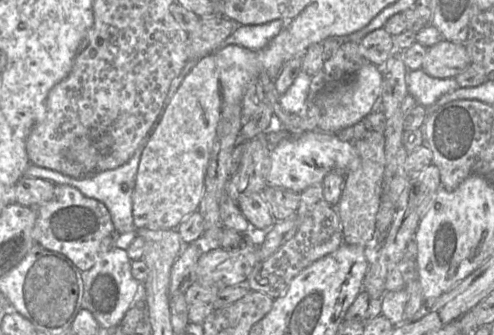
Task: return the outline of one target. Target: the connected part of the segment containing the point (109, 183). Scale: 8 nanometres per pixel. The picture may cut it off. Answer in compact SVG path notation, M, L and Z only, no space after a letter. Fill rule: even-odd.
M145 137L132 157L123 165L118 168L99 172L90 176L83 178L75 179L69 176L66 176L57 171L41 168L36 165L30 164L26 171L25 175L35 178L44 179L50 181L54 184L66 184L78 189L84 196L96 199L102 202L108 209L111 219L114 224L115 231L119 234L126 234L136 230L133 221L133 190L135 187L135 180L138 171L139 161L141 154L149 142L149 137ZM123 184L127 184L130 188L129 191L123 191Z

